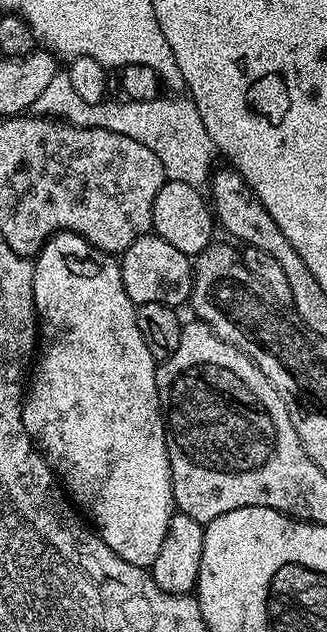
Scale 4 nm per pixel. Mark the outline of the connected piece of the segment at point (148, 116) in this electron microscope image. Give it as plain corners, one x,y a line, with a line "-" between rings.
58,72
55,78
51,78
50,85
39,94
39,98
33,103
32,111
36,115
66,120
77,128
111,130
112,133
124,134
134,139
135,142
142,143
162,163
168,180
186,182
196,188
204,187
209,182
217,151
193,100
187,96
160,96
149,102
139,102
128,98
121,100
86,102
76,93
75,86
71,85
68,73

